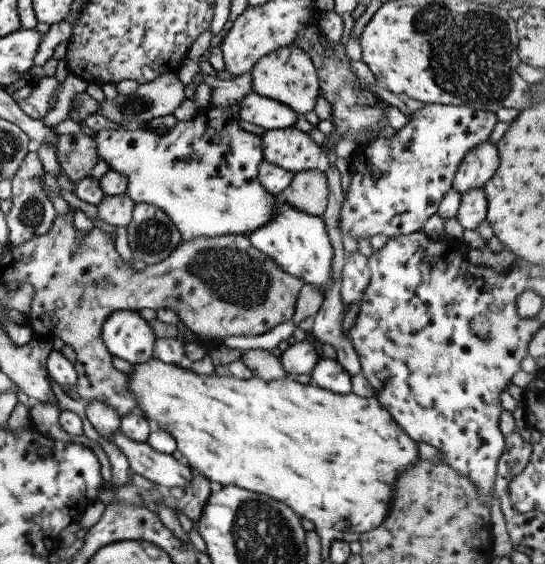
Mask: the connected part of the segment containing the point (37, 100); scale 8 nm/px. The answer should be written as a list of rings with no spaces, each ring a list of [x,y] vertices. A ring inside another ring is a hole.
[[[54,76],[42,77],[33,81],[31,86],[30,95],[19,100],[17,105],[28,118],[41,120],[53,108],[52,104],[55,100],[58,81]]]

